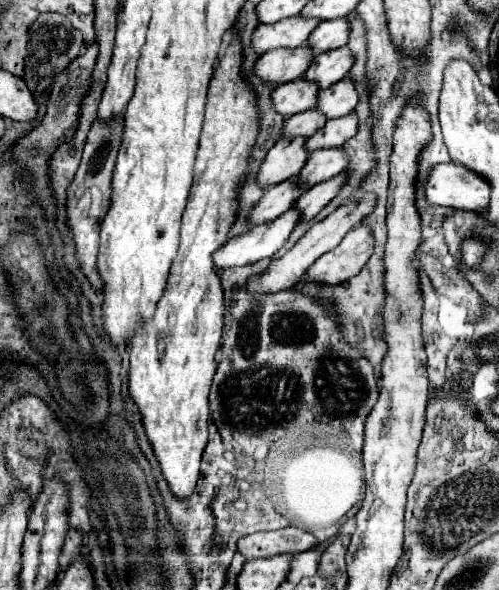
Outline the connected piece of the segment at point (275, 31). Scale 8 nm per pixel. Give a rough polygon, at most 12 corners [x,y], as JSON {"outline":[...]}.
{"outline":[[300,16],[260,24],[250,46],[256,54],[304,46],[318,20]]}

